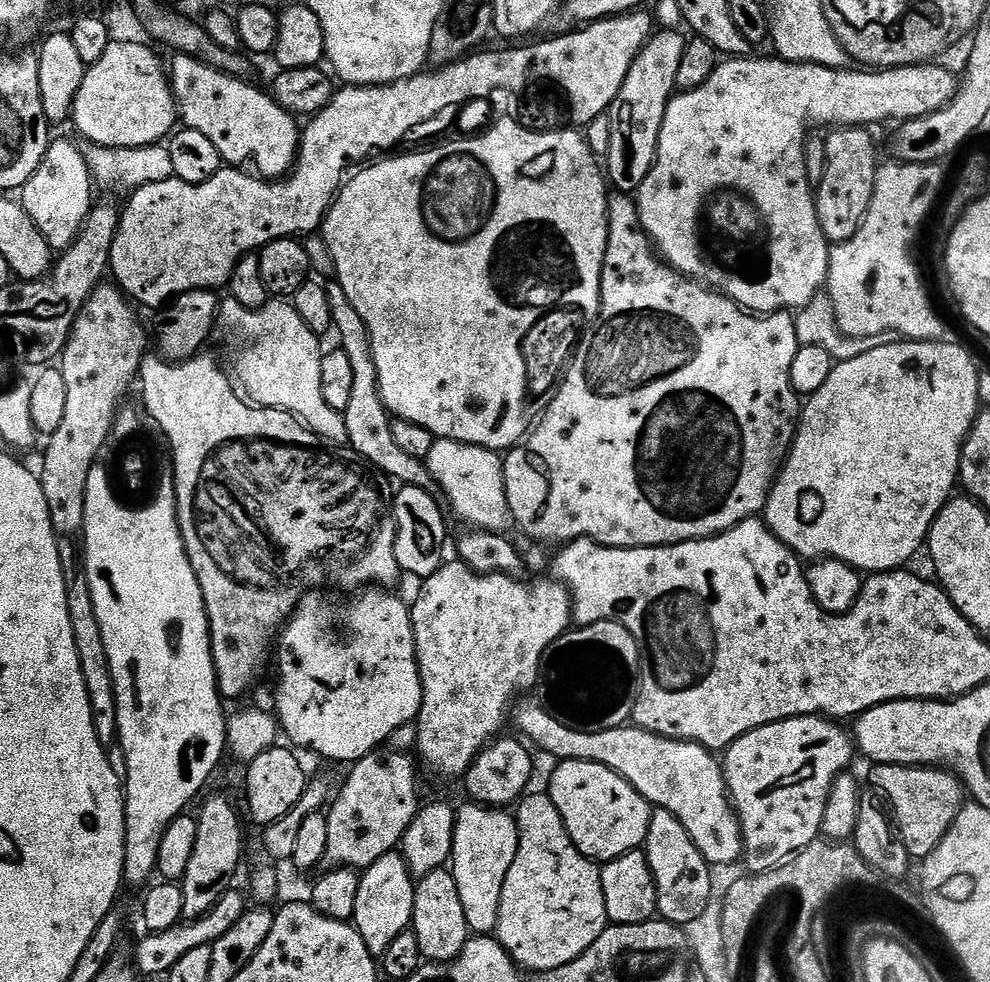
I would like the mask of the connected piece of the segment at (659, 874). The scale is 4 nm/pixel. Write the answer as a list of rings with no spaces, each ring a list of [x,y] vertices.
[[[653,807],[650,830],[642,849],[648,856],[650,870],[656,887],[656,911],[659,919],[672,924],[686,925],[698,918],[711,897],[710,872],[708,859],[694,846],[686,826],[670,814],[670,810]]]

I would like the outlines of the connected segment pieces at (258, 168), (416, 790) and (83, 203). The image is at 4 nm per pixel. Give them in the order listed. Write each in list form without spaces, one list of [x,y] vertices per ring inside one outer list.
[[[176,54],[172,58],[172,64],[170,60],[172,93],[176,99],[178,116],[183,127],[198,130],[198,134],[206,134],[206,138],[214,142],[220,159],[225,165],[251,170],[261,178],[283,178],[292,171],[292,165],[296,163],[296,153],[300,151],[302,131],[297,117],[277,104],[265,89],[263,92],[262,89],[248,84],[252,82],[247,79],[211,68],[209,64],[197,60],[195,56]]]
[[[377,750],[351,765],[348,777],[327,809],[325,861],[332,868],[369,868],[378,858],[397,851],[410,822],[422,807],[417,761],[407,752]]]
[[[53,139],[42,158],[42,166],[38,166],[38,170],[34,170],[23,188],[19,189],[18,199],[26,214],[30,214],[34,226],[42,230],[42,238],[46,238],[48,245],[54,250],[63,250],[69,248],[84,231],[86,218],[94,207],[92,192],[92,175],[81,145]]]

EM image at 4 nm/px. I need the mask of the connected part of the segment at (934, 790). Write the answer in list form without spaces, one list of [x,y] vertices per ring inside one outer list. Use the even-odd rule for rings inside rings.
[[[878,764],[871,770],[873,786],[884,792],[885,798],[892,803],[894,828],[906,846],[908,855],[913,861],[923,861],[938,846],[938,842],[942,842],[946,830],[950,830],[954,818],[964,807],[964,785],[960,783],[956,773],[939,766],[911,768],[901,764]]]

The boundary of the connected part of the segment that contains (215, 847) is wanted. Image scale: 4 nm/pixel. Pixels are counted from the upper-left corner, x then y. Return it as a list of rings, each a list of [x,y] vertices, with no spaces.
[[[212,796],[196,816],[198,838],[194,838],[194,854],[186,865],[186,874],[179,881],[182,890],[184,920],[197,920],[206,910],[233,887],[232,879],[240,868],[240,855],[244,852],[244,832],[240,829],[240,816],[224,796]]]

